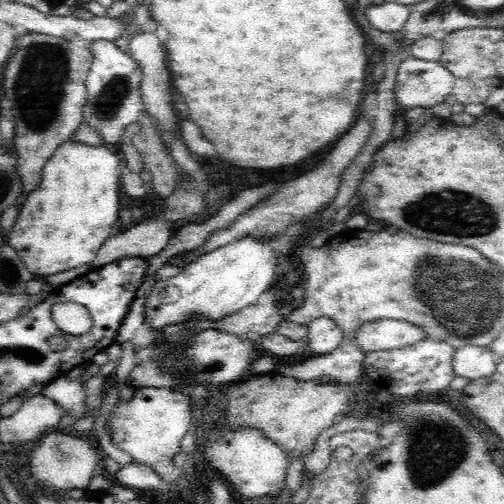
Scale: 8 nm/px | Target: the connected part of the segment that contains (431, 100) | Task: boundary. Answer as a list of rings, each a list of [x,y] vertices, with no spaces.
[[[410,57],[400,64],[395,99],[402,107],[436,106],[453,92],[454,75],[439,61]]]

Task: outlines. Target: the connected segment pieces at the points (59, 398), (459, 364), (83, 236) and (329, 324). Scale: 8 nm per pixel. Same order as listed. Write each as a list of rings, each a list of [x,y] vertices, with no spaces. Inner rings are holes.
[[[62,375],[52,382],[48,382],[41,394],[60,403],[60,408],[64,411],[62,417],[71,414],[80,418],[86,412],[84,385],[80,379],[72,381]]]
[[[469,345],[455,350],[452,364],[455,376],[474,381],[490,376],[495,371],[497,361],[492,348]]]
[[[68,138],[58,146],[44,165],[41,183],[34,191],[29,192],[27,199],[21,204],[18,218],[6,241],[17,250],[24,264],[38,278],[45,279],[51,274],[86,263],[91,264],[102,243],[110,236],[113,224],[120,220],[120,182],[120,158],[114,150],[107,148],[106,144],[90,146]]]
[[[328,317],[316,318],[308,327],[306,343],[315,356],[326,355],[341,346],[342,330]]]

